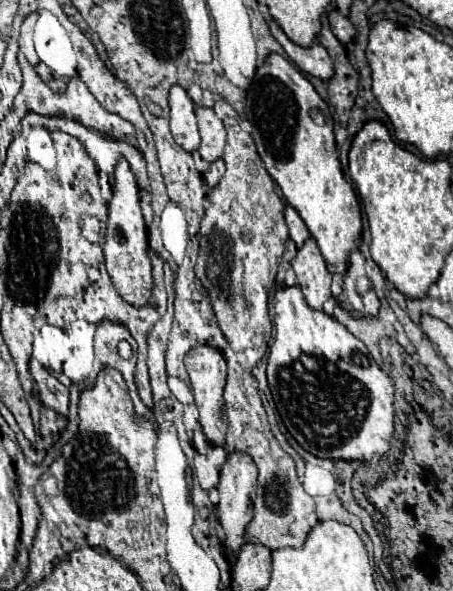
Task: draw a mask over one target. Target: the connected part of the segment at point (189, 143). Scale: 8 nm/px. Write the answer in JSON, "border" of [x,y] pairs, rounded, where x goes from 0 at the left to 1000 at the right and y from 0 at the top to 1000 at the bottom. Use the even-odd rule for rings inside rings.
{"border":[[[382,144],[373,154],[377,181],[377,225],[386,239],[413,252],[430,255],[439,249],[439,222],[430,201],[430,174],[400,144]]]}

